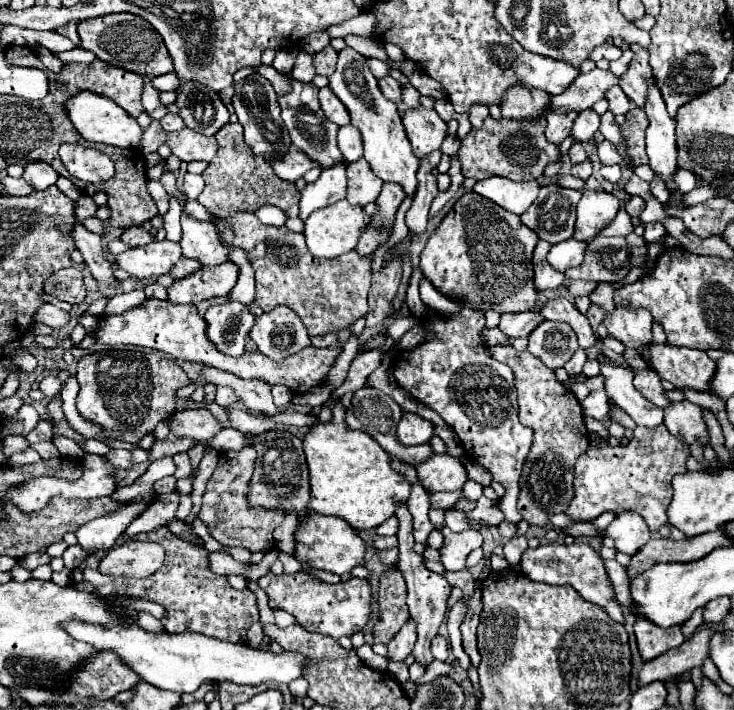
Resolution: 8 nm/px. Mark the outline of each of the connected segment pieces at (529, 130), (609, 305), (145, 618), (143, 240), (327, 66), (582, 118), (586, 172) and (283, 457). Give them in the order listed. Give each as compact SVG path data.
M487 118L479 130L471 130L463 140L461 150L457 152L461 158L461 170L465 176L475 180L483 180L489 176L505 176L511 180L533 180L543 174L545 162L557 160L559 148L549 144L543 134L545 118L541 124L513 124L511 120L501 118L495 122Z
M599 282L597 288L589 294L589 300L591 300L591 304L601 306L607 314L611 314L615 310L613 294L615 294L615 288L613 288L611 282Z
M141 612L141 614L139 614L137 624L141 624L141 628L147 630L147 632L165 632L165 628L161 626L161 622L159 622L155 616L147 614L147 612Z
M131 226L131 228L125 228L125 232L121 234L121 240L131 246L141 246L141 244L147 244L155 238L143 226Z
M331 46L323 48L323 50L321 50L321 52L317 52L313 58L315 58L315 68L317 68L317 74L321 74L321 76L331 76L331 74L335 72L337 52L335 52Z
M587 108L587 110L579 112L579 116L575 118L571 136L579 142L589 142L597 130L599 130L599 114L595 110Z
M587 158L587 160L585 160L585 162L581 162L581 164L573 164L571 174L573 174L573 176L577 176L577 178L587 180L587 178L591 176L591 170L593 170L593 164L591 164L591 160Z
M269 430L259 434L257 440L251 444L257 448L257 462L255 472L249 482L247 502L251 508L273 508L283 512L297 512L299 520L309 514L309 468L303 452L303 442L293 434L279 434L279 430Z

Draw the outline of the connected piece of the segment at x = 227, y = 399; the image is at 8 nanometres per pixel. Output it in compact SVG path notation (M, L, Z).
M217 388L217 394L215 394L215 402L219 406L231 406L233 402L237 402L237 396L233 396L233 390L231 388Z

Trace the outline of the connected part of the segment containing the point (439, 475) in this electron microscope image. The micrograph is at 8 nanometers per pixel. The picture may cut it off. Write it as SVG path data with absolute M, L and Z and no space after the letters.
M435 454L433 460L427 460L417 468L421 484L429 492L459 492L469 480L465 466L453 456Z

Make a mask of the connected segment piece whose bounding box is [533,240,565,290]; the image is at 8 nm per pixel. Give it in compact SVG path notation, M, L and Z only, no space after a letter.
M539 240L537 246L535 246L535 252L533 252L533 270L535 270L535 288L537 290L547 290L547 288L557 288L563 284L565 276L557 270L553 270L549 266L549 262L545 260L547 252L549 252L551 244L545 242L545 240Z

